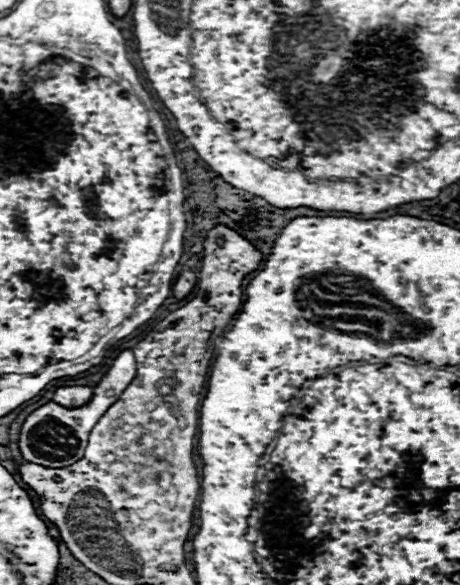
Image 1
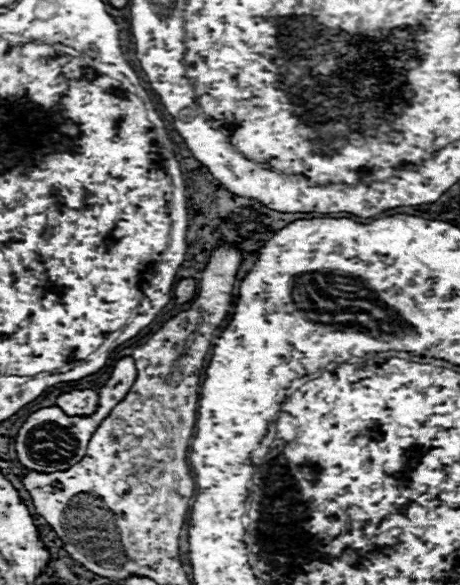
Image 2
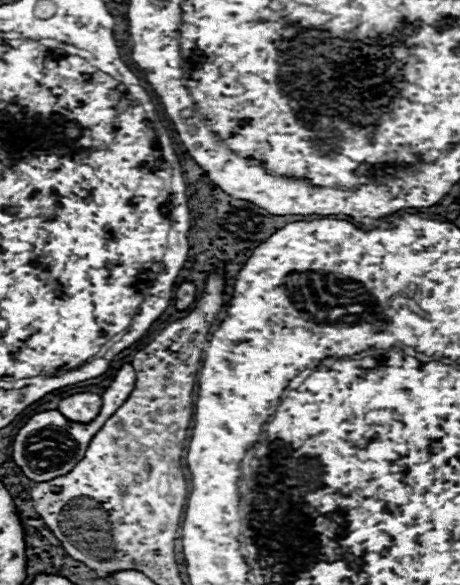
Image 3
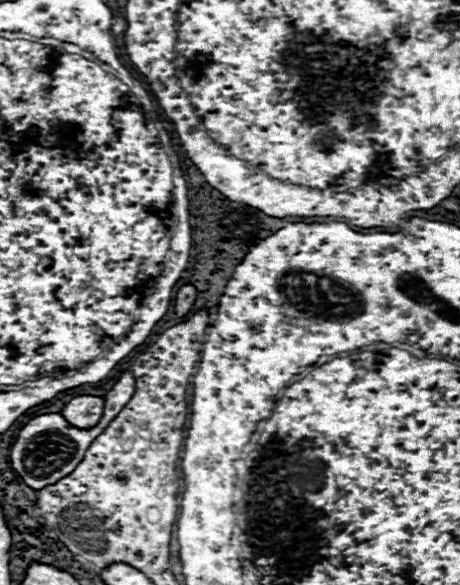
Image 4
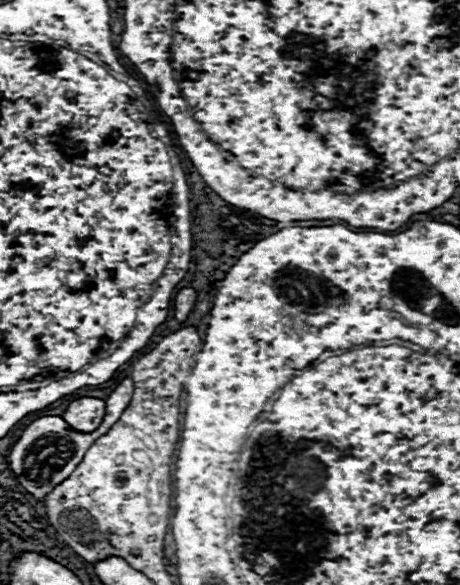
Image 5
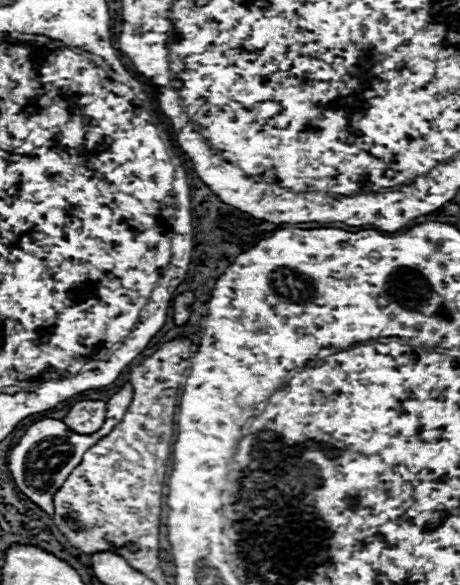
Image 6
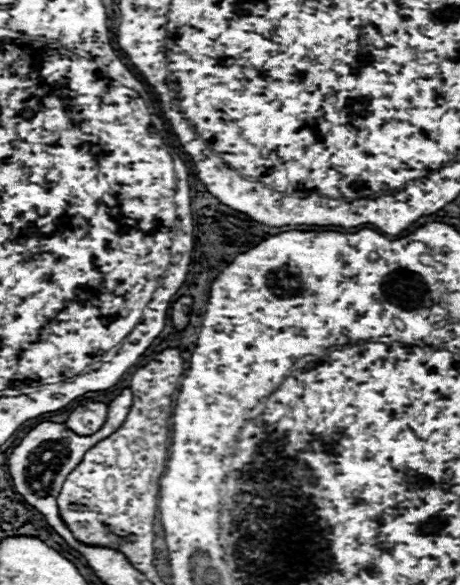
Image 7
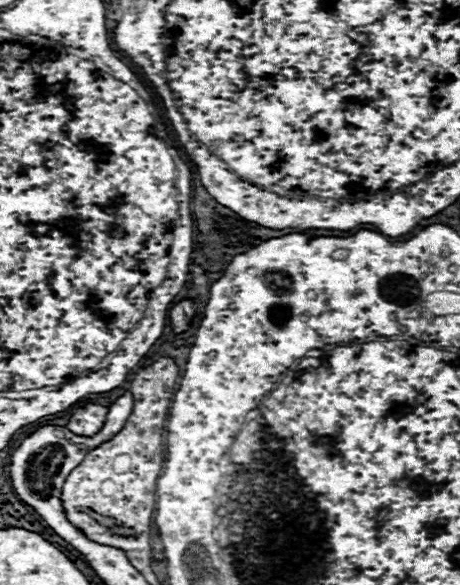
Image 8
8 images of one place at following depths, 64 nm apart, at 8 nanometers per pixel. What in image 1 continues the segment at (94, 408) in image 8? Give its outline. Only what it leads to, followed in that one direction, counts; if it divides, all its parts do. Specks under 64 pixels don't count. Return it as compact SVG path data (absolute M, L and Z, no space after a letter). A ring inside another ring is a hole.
M60 386L54 392L54 402L70 408L70 406L82 406L92 398L92 388L90 386Z

